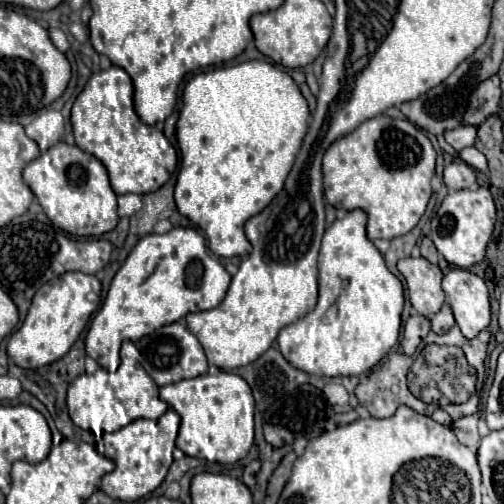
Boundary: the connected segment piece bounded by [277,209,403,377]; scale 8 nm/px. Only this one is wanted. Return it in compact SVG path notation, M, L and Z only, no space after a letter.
M359 209L349 211L343 219L337 219L323 235L319 251L319 303L297 323L291 323L279 331L279 351L293 363L293 367L319 377L345 377L361 375L377 365L387 351L397 343L403 309L403 285L385 267L381 253L365 237L367 215Z

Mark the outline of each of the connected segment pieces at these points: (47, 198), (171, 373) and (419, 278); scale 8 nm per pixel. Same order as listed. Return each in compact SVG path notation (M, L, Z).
M57 143L23 169L23 181L35 193L45 215L63 231L75 237L103 235L113 231L117 217L117 195L109 185L109 175L99 159L75 145Z
M181 321L165 325L163 329L159 329L151 337L143 337L141 341L137 341L137 349L145 359L143 369L151 375L151 379L159 387L169 385L169 383L177 383L181 379L193 379L197 375L207 373L207 359L205 359L201 343L197 341L197 337L193 333L187 331L185 323L181 323Z
M423 257L399 259L397 269L407 281L411 305L421 315L433 317L445 301L445 293L441 289L441 279L443 279L441 269Z

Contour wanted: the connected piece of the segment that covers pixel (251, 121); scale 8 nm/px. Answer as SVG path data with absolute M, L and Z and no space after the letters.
M245 61L245 63L233 65L233 67L217 67L217 69L197 73L191 81L187 81L187 85L183 89L183 109L181 109L179 121L177 121L177 143L181 149L181 167L179 167L177 185L175 185L175 203L177 203L177 209L181 215L191 219L195 225L199 225L205 231L205 235L209 239L209 247L215 255L237 257L237 255L247 255L251 251L251 243L245 237L243 225L247 219L251 219L253 215L263 211L273 201L273 197L283 189L283 183L295 163L295 157L297 157L303 137L307 133L307 119L309 119L309 107L297 87L297 83L291 79L289 73L281 71L279 67L275 67L267 61Z

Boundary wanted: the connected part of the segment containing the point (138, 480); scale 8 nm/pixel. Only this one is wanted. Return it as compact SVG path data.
M169 409L157 421L135 419L127 427L115 433L105 433L103 435L105 457L113 459L115 469L101 479L101 491L105 491L109 497L119 501L137 501L147 493L155 491L163 483L167 469L173 463L178 430L179 415Z

